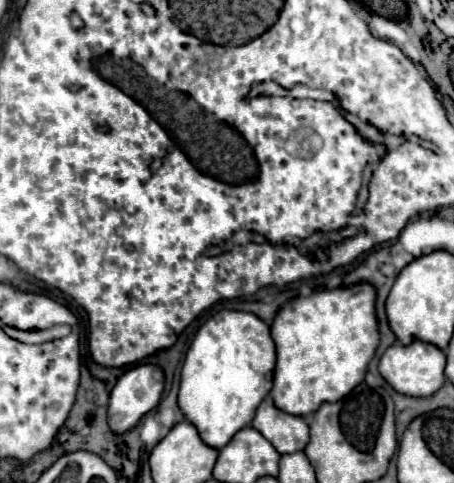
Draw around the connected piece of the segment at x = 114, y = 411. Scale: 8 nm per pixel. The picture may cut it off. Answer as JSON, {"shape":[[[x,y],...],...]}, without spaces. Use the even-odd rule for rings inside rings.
{"shape":[[[139,364],[129,368],[115,384],[109,400],[109,428],[115,434],[129,432],[147,412],[157,408],[163,394],[163,370],[153,364]]]}

